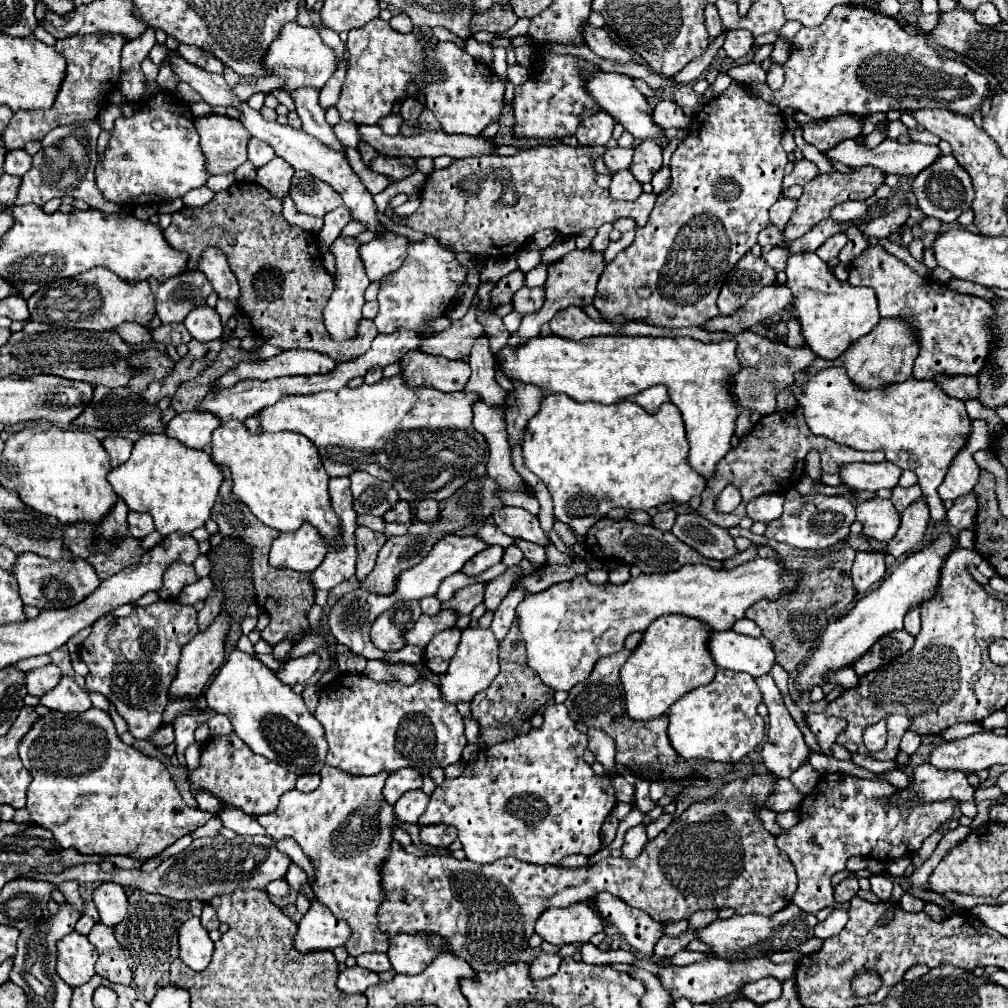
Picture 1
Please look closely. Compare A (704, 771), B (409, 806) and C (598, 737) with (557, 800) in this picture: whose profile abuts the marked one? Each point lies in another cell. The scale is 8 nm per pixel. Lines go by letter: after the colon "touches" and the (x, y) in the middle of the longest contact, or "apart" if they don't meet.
A: touches (569, 713)
B: touches (424, 811)
C: touches (587, 742)

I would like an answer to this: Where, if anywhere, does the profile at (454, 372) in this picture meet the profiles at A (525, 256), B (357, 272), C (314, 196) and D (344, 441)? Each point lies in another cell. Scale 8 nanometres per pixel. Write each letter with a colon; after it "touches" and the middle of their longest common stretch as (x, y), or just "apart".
A: apart
B: apart
C: apart
D: touches (427, 386)

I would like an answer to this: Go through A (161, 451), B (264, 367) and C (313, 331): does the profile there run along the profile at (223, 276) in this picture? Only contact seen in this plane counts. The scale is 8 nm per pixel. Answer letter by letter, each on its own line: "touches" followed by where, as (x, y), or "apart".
A: apart
B: apart
C: touches (228, 266)

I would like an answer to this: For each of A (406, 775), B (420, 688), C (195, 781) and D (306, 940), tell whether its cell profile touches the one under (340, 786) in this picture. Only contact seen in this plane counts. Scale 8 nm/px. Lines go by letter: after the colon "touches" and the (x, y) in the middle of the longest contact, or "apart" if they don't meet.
A: touches (383, 794)
B: touches (356, 774)
C: touches (277, 804)
D: touches (338, 918)

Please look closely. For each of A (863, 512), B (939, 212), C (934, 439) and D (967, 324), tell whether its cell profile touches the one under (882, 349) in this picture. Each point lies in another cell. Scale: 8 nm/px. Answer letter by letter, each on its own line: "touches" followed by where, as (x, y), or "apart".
A: apart
B: apart
C: touches (855, 383)
D: touches (915, 337)

